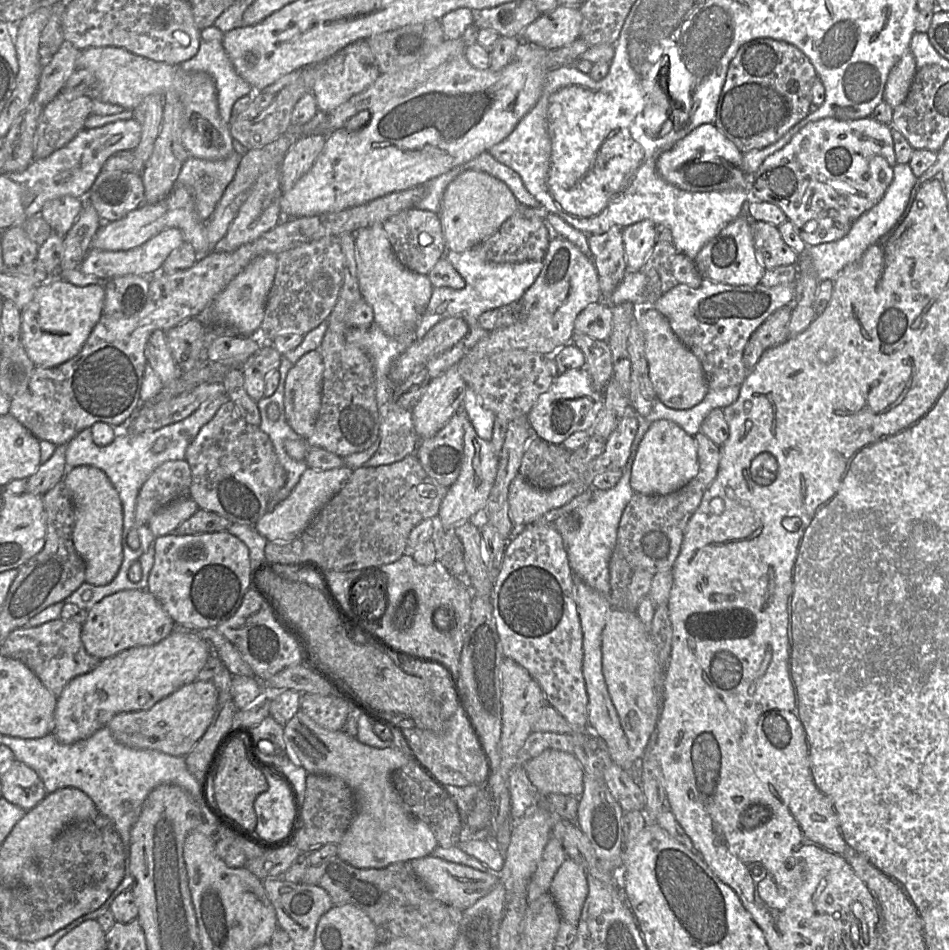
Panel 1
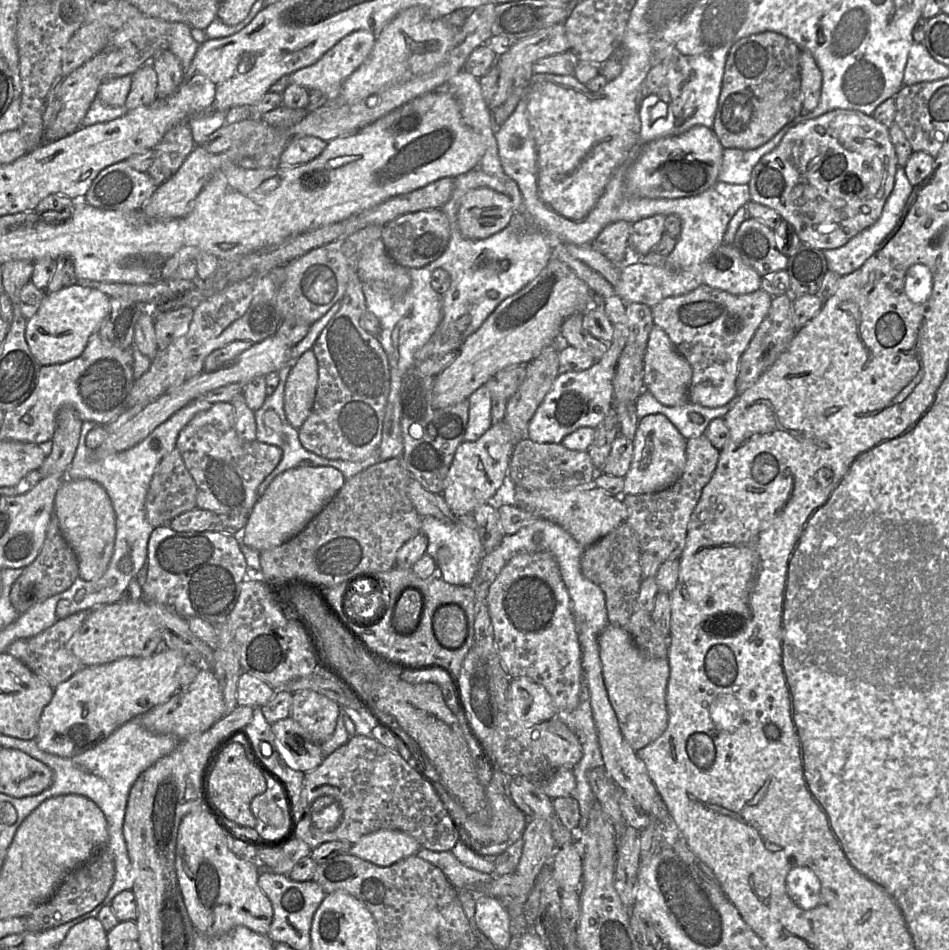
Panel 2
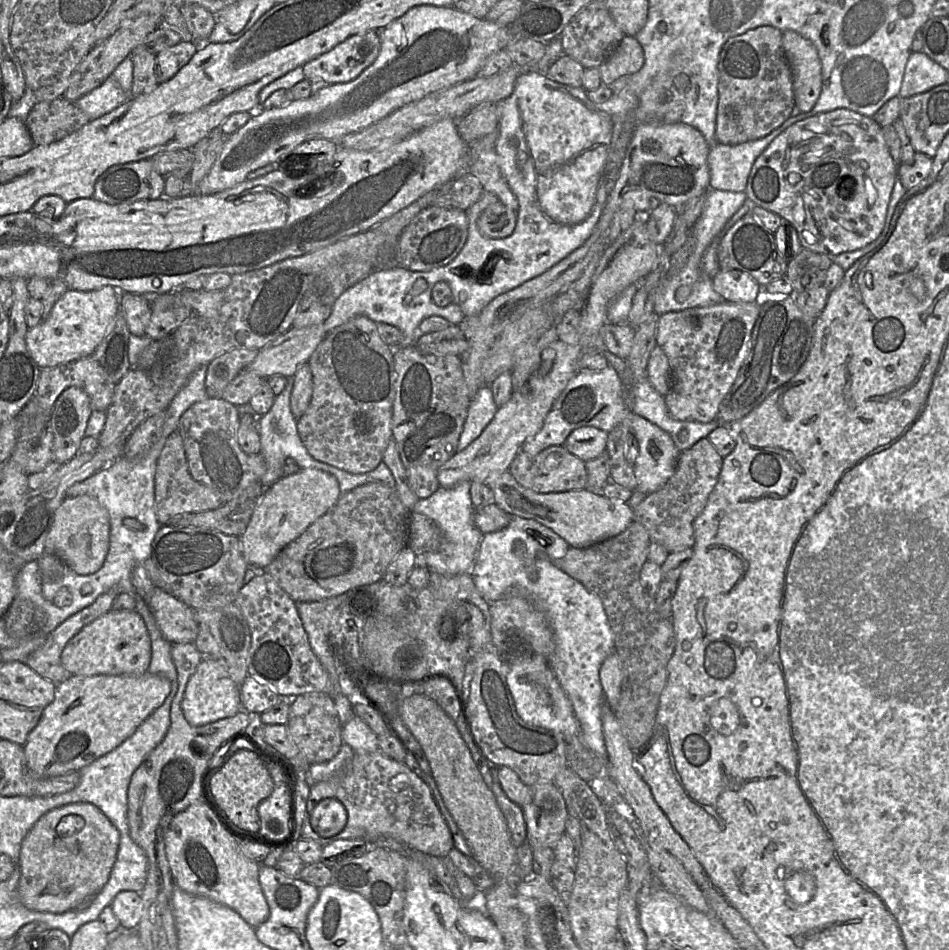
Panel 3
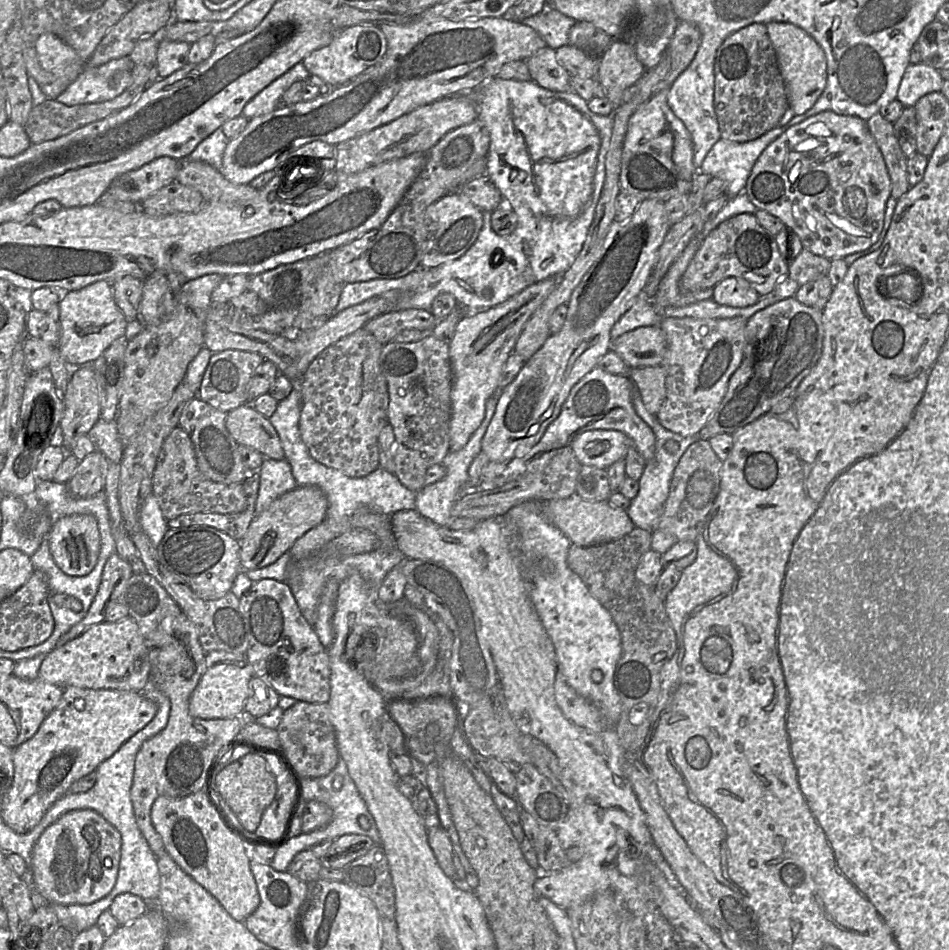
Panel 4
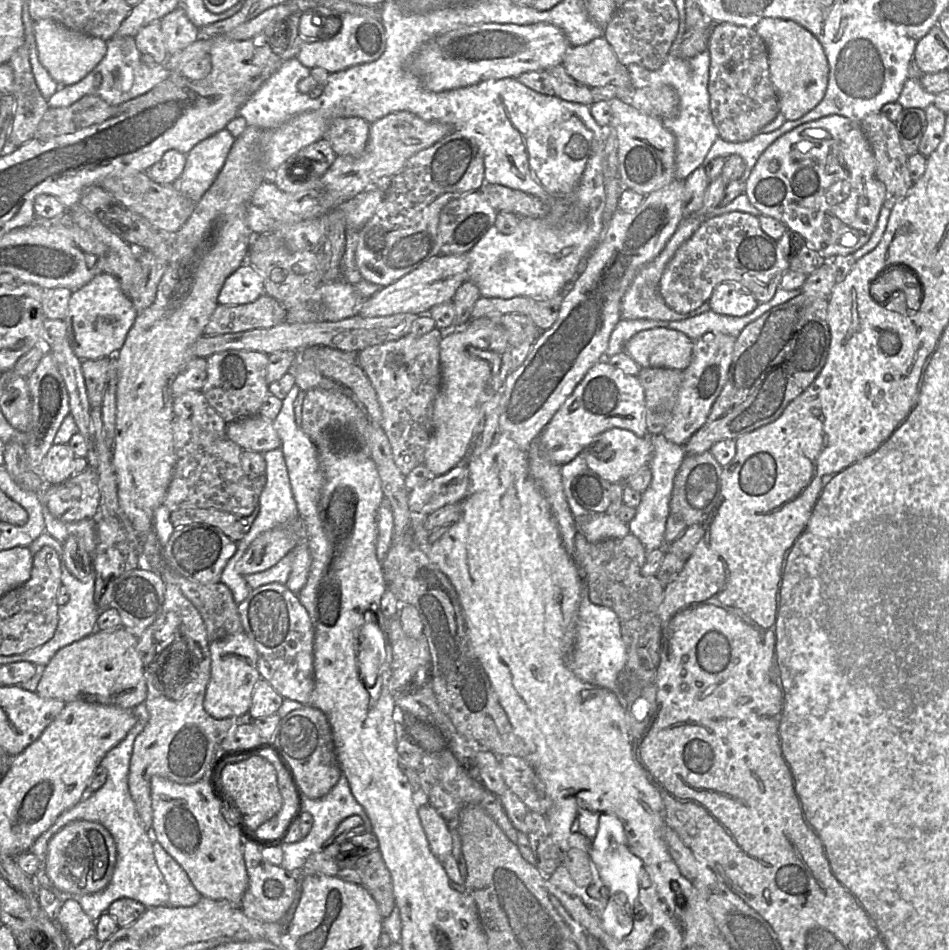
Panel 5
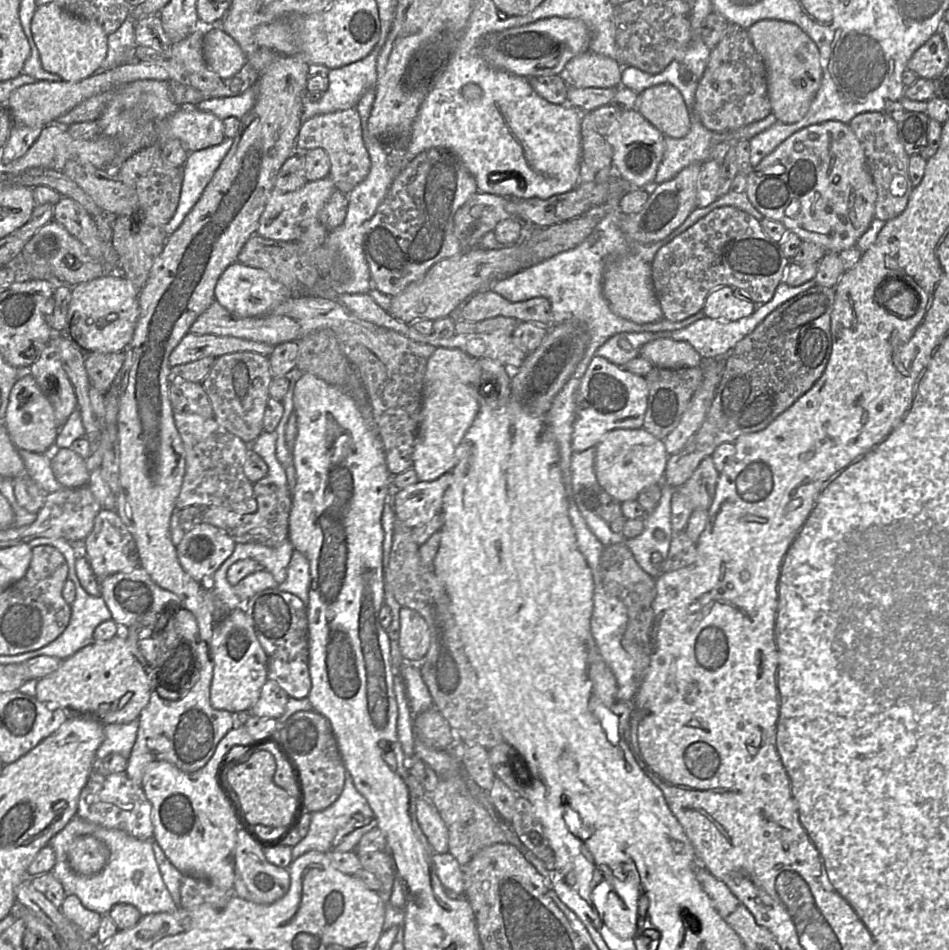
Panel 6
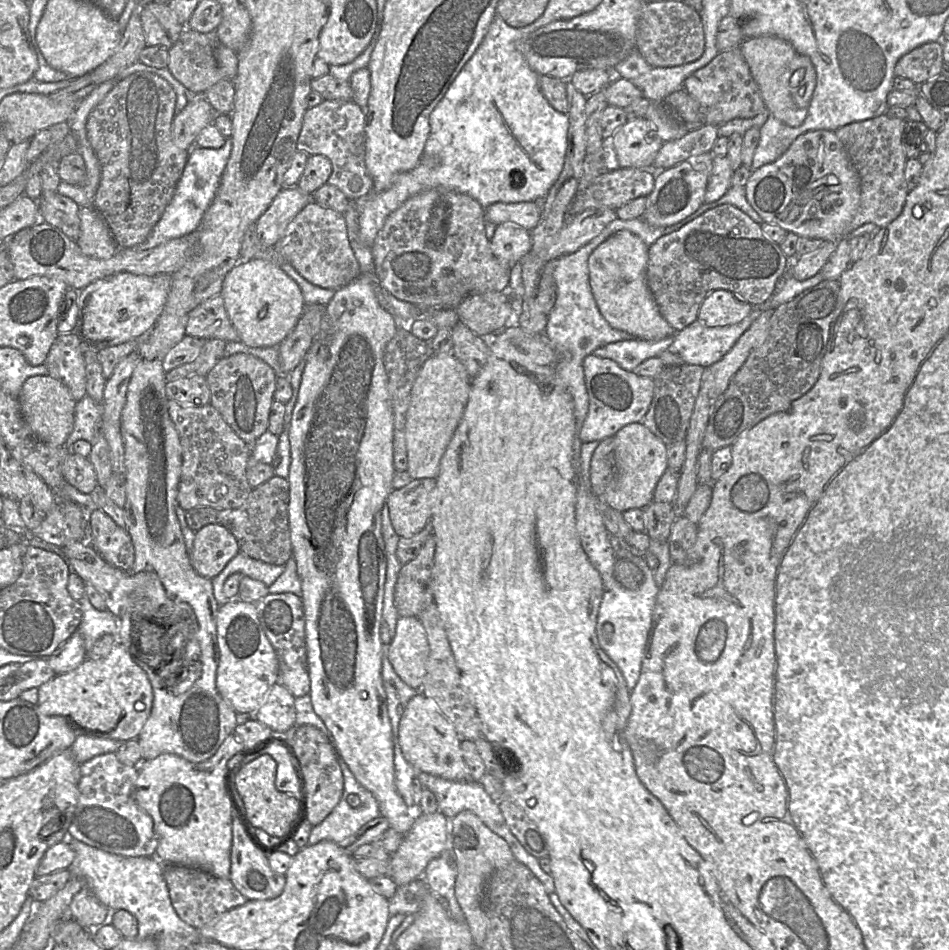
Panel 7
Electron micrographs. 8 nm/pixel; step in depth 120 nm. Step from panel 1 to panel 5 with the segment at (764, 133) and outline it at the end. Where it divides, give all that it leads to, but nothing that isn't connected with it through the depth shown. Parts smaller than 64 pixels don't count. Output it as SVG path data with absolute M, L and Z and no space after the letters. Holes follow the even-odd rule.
M721 22L712 26L708 52L710 110L719 137L738 143L750 140L779 113L777 92L770 79L767 45L755 27Z

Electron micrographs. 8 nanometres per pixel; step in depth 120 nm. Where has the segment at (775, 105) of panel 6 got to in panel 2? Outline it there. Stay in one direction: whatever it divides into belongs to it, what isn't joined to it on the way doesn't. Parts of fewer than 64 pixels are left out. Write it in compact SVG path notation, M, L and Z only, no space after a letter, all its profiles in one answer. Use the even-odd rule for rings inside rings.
M801 50L800 77L802 91L802 106L808 112L813 111L819 101L822 90L822 72L814 57L807 50Z

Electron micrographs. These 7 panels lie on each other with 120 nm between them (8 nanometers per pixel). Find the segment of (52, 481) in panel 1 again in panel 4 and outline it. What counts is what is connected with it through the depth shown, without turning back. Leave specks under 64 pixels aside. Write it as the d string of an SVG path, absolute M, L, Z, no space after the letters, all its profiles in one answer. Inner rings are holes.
M91 365L74 367L62 398L64 415L59 426L64 437L63 448L68 454L76 438L88 435L100 419L99 391Z

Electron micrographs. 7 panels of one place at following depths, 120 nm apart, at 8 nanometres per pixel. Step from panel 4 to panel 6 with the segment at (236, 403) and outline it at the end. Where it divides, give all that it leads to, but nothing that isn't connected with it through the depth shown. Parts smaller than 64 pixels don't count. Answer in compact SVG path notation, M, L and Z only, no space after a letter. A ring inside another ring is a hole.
M234 352L217 357L202 386L217 422L250 445L264 431L263 417L273 380L269 357L256 352Z

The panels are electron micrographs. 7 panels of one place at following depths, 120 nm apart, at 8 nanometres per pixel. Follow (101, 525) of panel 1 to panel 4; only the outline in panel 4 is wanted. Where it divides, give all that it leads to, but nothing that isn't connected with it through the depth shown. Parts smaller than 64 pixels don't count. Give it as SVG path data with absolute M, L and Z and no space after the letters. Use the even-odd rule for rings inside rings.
M86 514L64 516L53 523L47 539L55 563L65 574L86 576L95 567L100 552L101 538L94 516Z

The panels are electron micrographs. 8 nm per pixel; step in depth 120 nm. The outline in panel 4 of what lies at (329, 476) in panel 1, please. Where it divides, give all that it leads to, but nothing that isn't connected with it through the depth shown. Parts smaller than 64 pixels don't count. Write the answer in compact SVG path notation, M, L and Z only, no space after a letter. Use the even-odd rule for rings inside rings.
M315 485L297 486L276 498L260 515L255 516L240 543L240 565L245 571L260 569L289 551L294 542L321 523L327 513L325 493Z

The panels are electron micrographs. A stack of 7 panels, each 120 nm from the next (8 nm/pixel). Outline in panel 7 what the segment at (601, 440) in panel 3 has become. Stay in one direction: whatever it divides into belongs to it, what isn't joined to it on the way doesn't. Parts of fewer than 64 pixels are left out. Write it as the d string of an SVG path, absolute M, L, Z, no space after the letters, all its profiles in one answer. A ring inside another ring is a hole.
M635 422L624 426L614 435L614 438L615 473L601 498L606 505L622 513L634 508L643 509L653 501L655 487L668 468L667 446L641 422Z

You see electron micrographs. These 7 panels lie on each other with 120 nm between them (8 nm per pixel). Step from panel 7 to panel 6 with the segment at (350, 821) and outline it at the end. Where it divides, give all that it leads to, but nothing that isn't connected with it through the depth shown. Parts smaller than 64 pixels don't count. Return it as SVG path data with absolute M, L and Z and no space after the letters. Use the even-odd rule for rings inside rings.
M346 770L342 793L326 809L311 813L308 834L292 848L292 860L311 850L323 853L331 851L336 833L355 814L361 814L366 820L375 820L366 798L358 792L350 773Z

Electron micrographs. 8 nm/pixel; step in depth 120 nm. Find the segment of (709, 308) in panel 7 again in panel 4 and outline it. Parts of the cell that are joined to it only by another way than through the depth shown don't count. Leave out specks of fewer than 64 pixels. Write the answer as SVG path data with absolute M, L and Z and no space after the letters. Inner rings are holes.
M728 277L714 286L712 298L720 305L743 308L756 304L759 296L741 279Z

